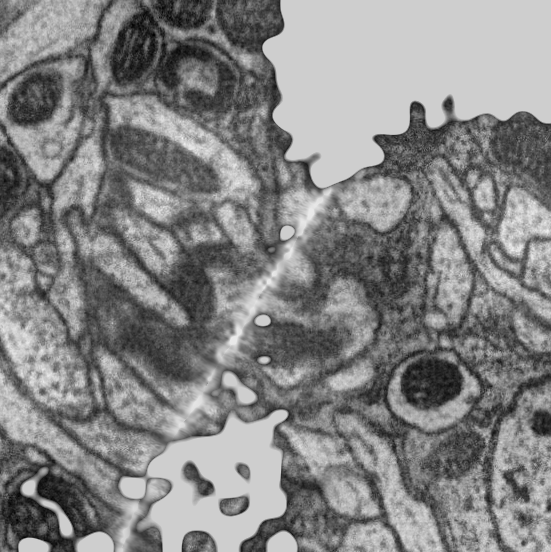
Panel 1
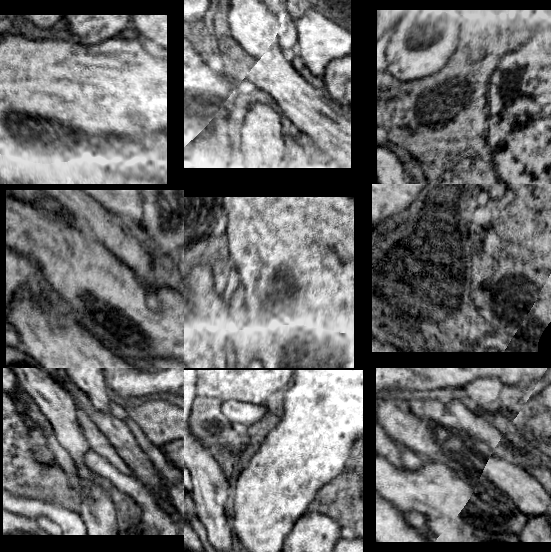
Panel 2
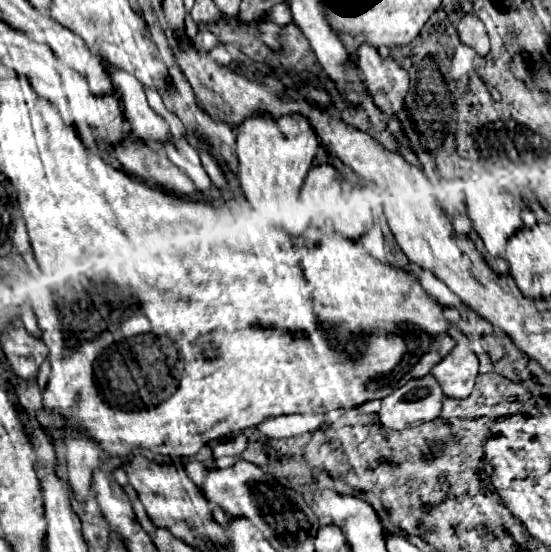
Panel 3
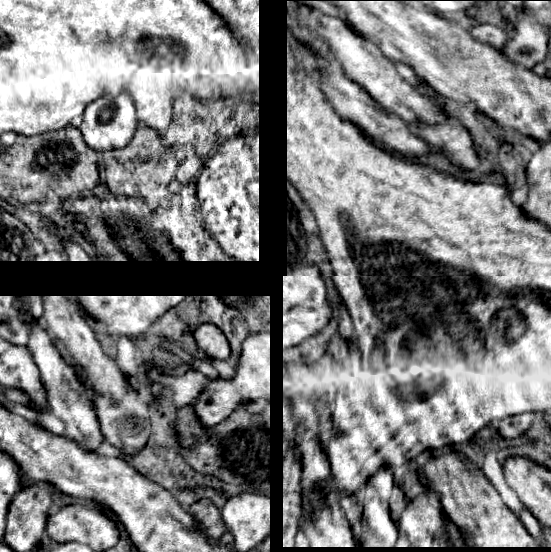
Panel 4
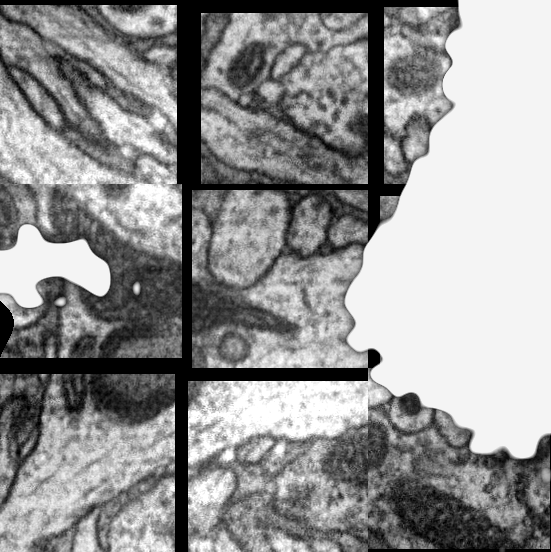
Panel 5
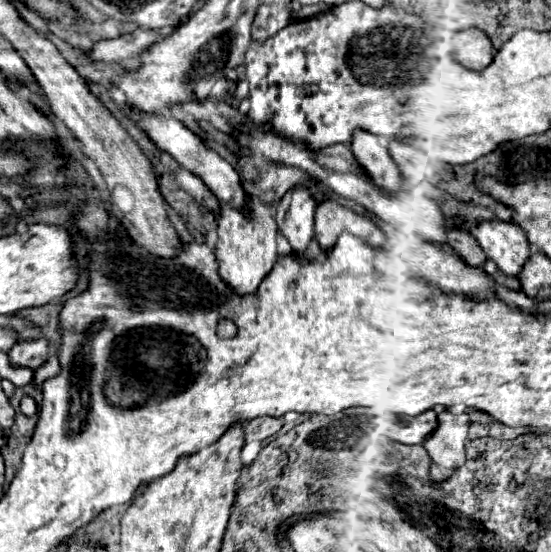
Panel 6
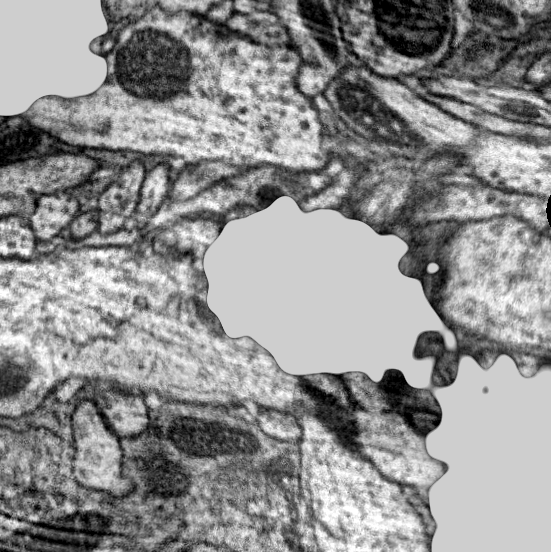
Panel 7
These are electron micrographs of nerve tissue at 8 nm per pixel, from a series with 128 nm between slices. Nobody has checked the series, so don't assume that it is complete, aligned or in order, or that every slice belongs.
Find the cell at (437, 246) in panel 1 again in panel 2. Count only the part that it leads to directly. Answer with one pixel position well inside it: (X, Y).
(262, 141)

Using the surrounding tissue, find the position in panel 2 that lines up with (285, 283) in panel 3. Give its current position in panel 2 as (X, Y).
(81, 92)

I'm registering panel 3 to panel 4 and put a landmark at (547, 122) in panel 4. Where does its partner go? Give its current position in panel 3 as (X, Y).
(249, 124)

